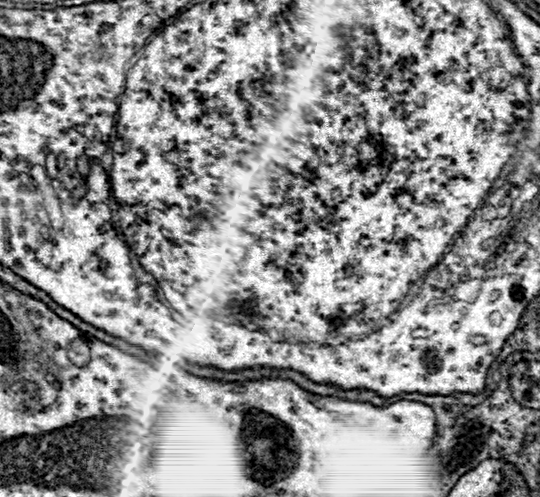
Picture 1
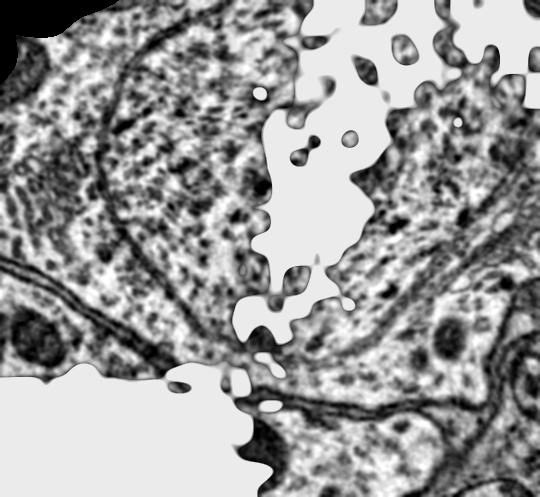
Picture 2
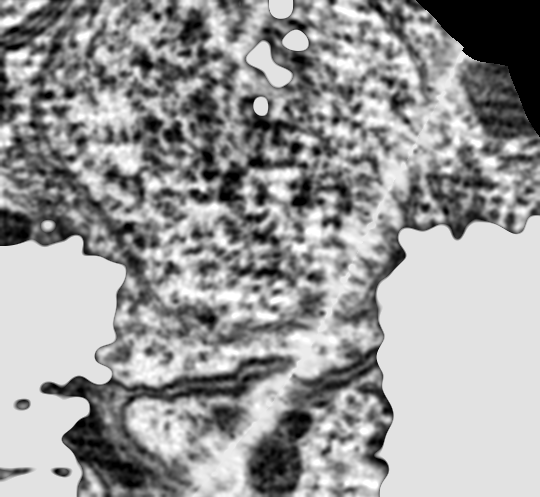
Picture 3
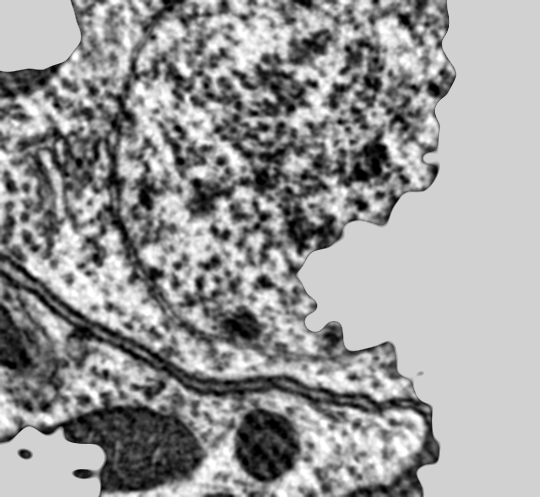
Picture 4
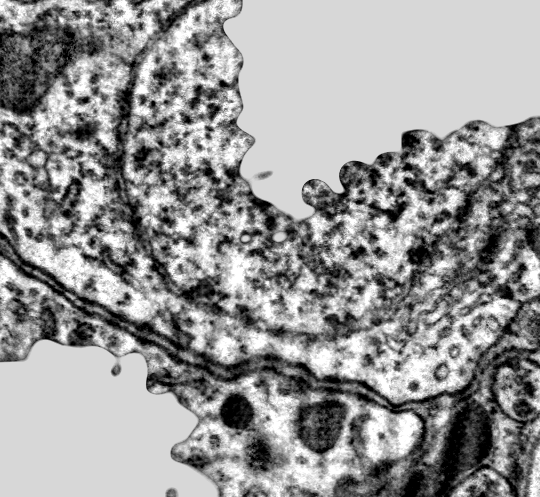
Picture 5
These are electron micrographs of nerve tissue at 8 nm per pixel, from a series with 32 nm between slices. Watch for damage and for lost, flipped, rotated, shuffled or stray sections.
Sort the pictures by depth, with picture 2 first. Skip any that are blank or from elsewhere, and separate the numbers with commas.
2, 4, 1, 3, 5

